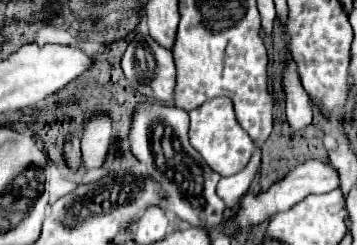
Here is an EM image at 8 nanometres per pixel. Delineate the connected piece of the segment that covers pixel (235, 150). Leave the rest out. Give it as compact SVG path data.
M214 98L204 102L204 106L188 112L190 116L190 144L204 158L204 162L218 172L221 177L229 177L244 169L252 154L252 138L244 134L242 126L234 118L232 102L228 98Z

